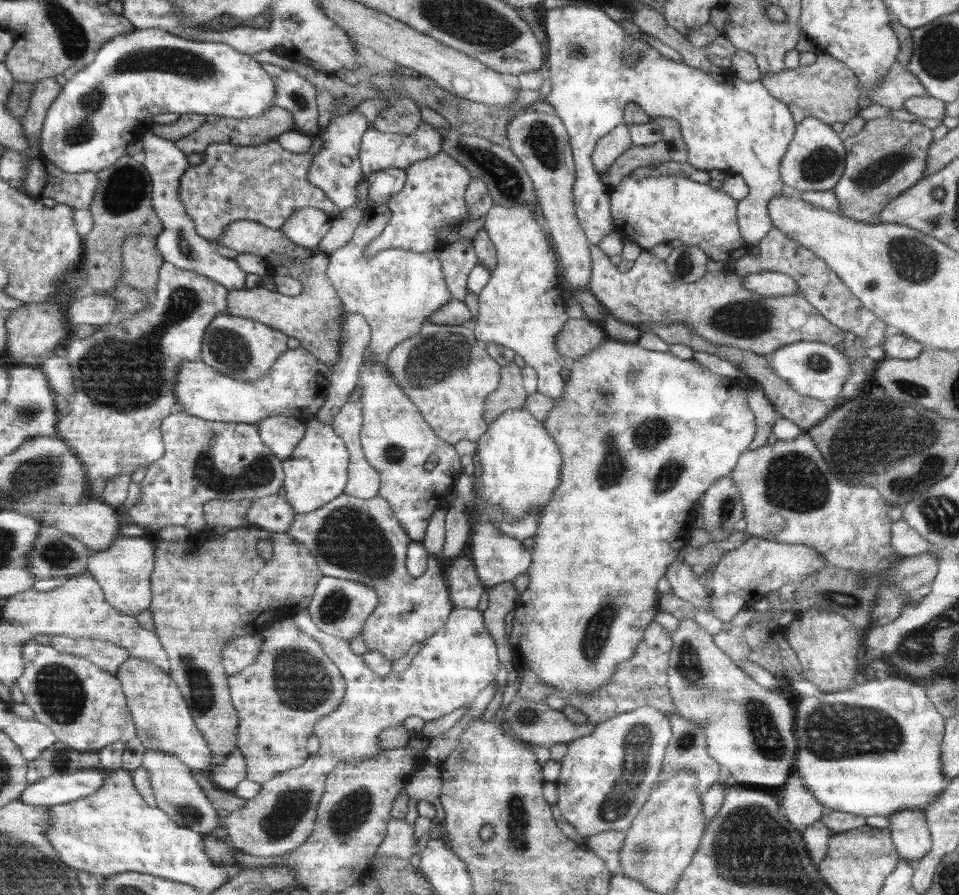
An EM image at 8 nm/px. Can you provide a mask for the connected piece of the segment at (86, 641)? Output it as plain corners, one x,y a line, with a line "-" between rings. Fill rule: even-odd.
52,635
51,645
64,654
80,655
96,666
107,670
111,675
117,673
122,662
128,660
130,653
121,646
97,638
78,638
66,635

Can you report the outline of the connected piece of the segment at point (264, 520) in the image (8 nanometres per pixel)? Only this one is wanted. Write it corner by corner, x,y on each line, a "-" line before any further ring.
278,494
256,499
245,518
260,529
286,533
297,512

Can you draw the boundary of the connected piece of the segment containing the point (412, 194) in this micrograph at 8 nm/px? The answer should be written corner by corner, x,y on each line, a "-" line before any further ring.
441,150
436,156
413,162
406,168
405,185
389,200
382,202
390,208
392,216
386,223
380,236
369,242
365,248
365,257
369,259
381,250
399,248
417,253
434,253
436,256
446,246
437,234
444,225
467,217
468,207
465,190
472,180
467,168
464,168
453,156

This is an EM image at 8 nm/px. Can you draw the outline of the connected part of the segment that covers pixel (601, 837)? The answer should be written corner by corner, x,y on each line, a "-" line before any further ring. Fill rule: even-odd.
609,830
592,836
587,836
585,841
589,848
598,858
601,858
611,875
622,872
620,866
620,849
623,845
625,831

